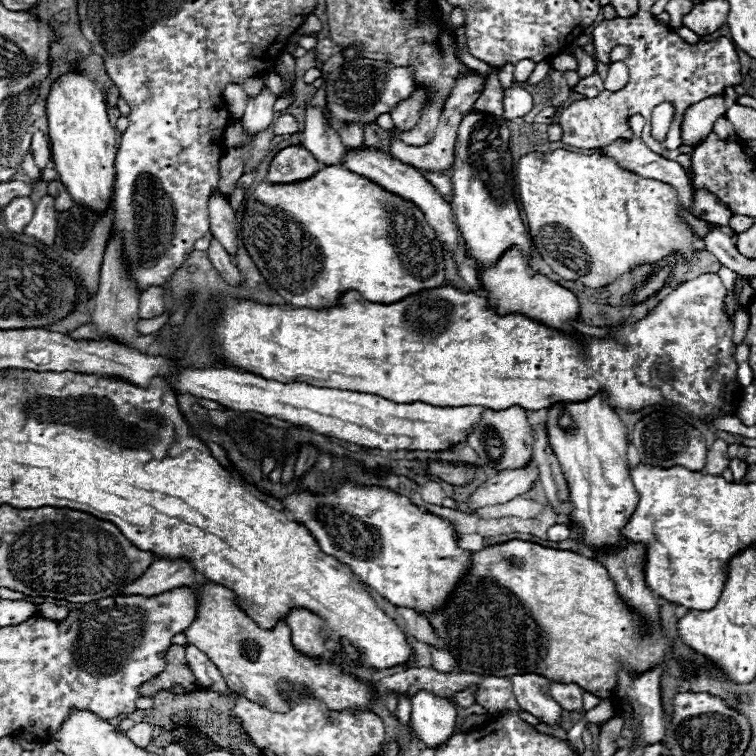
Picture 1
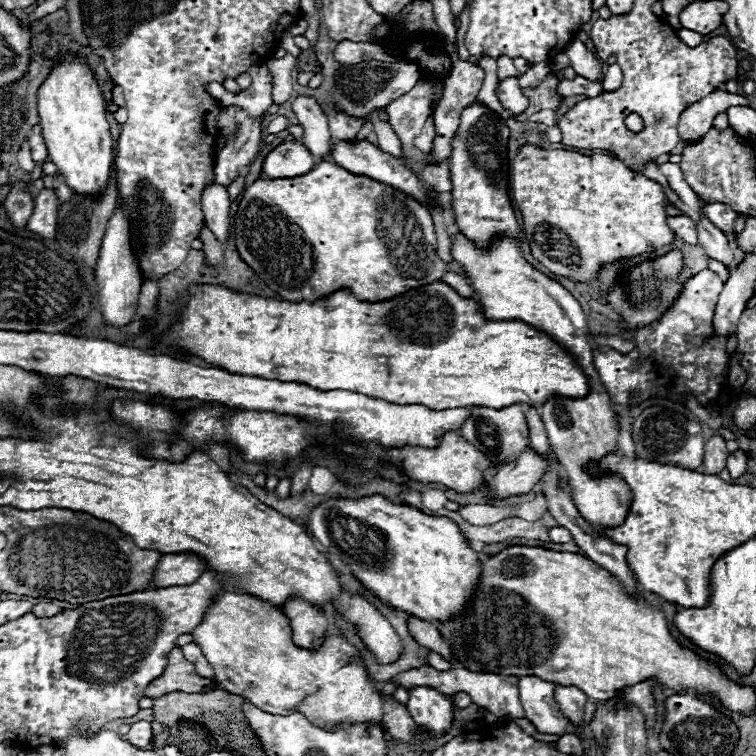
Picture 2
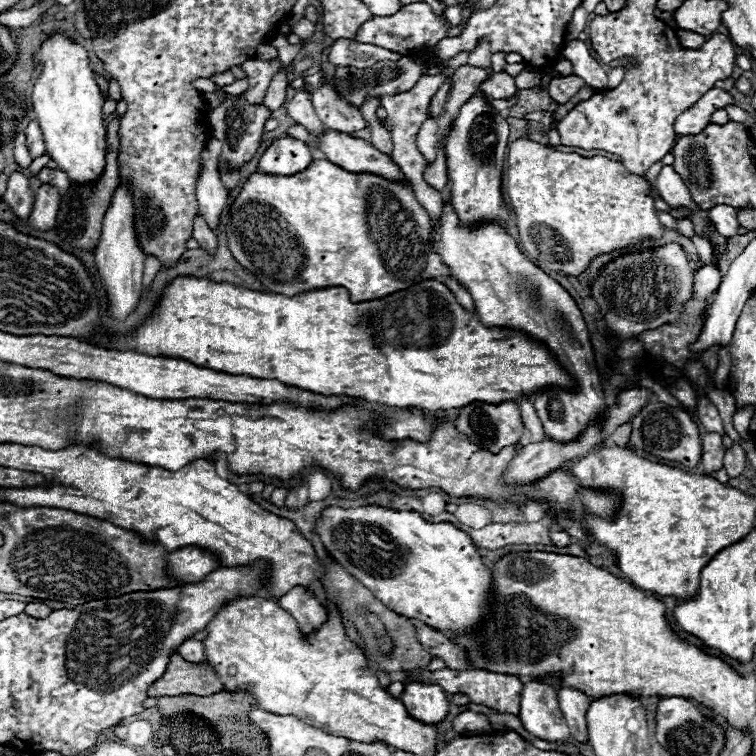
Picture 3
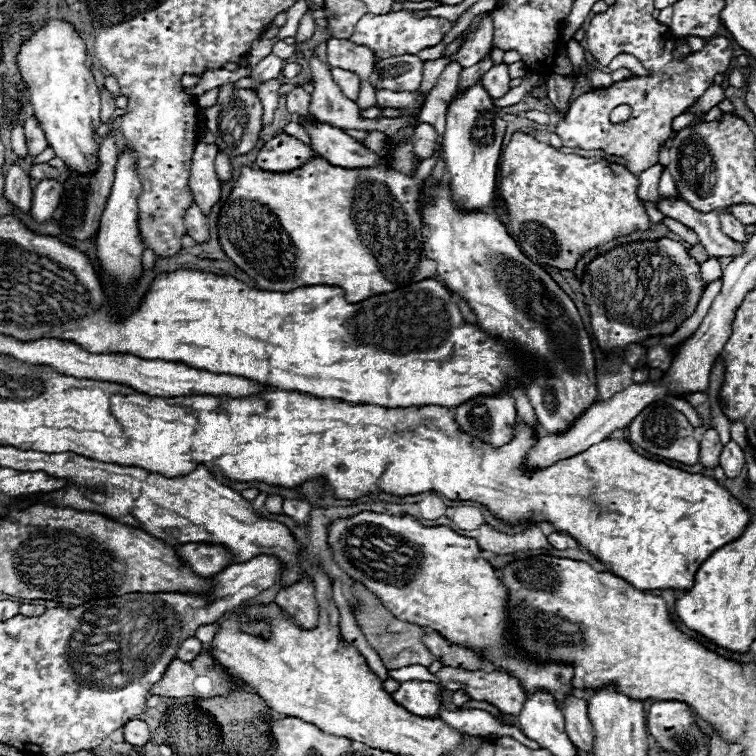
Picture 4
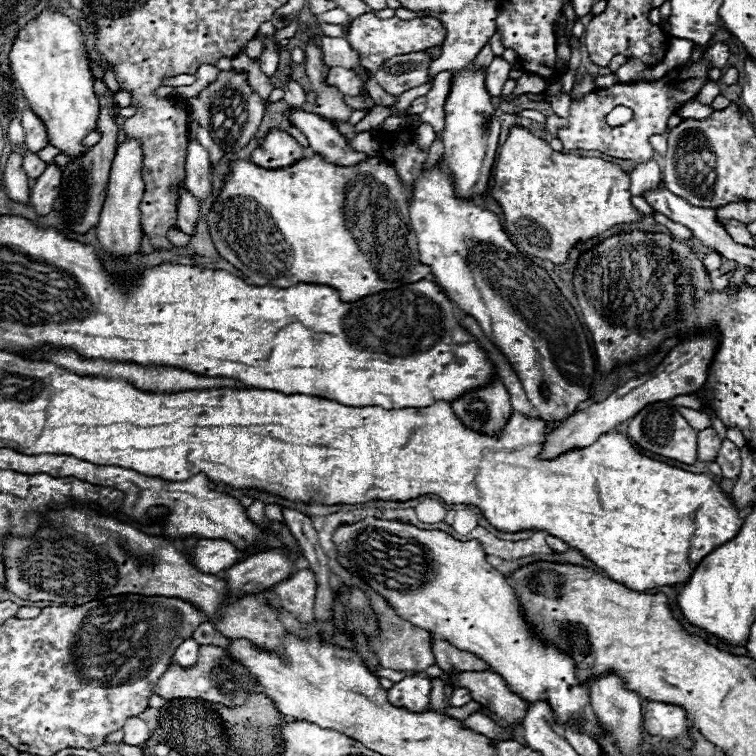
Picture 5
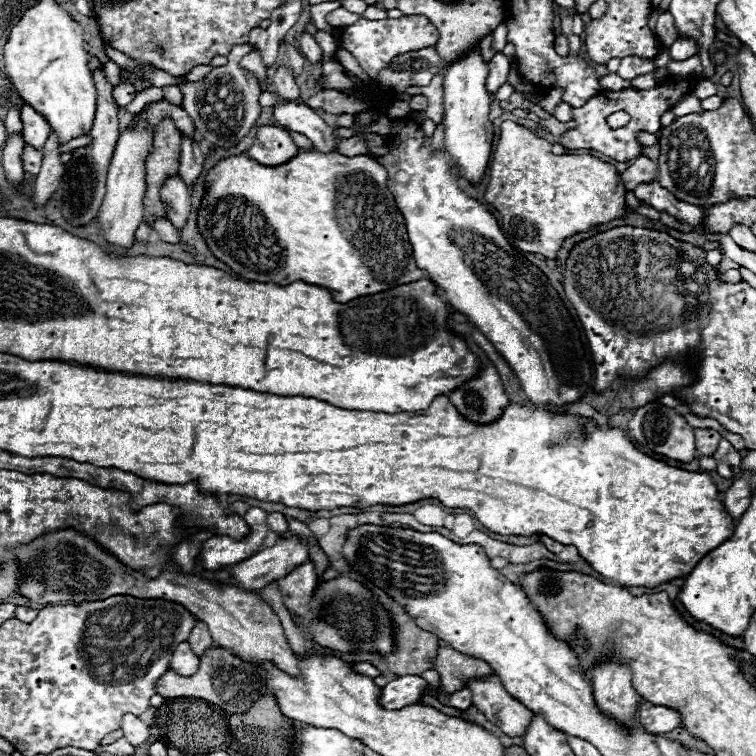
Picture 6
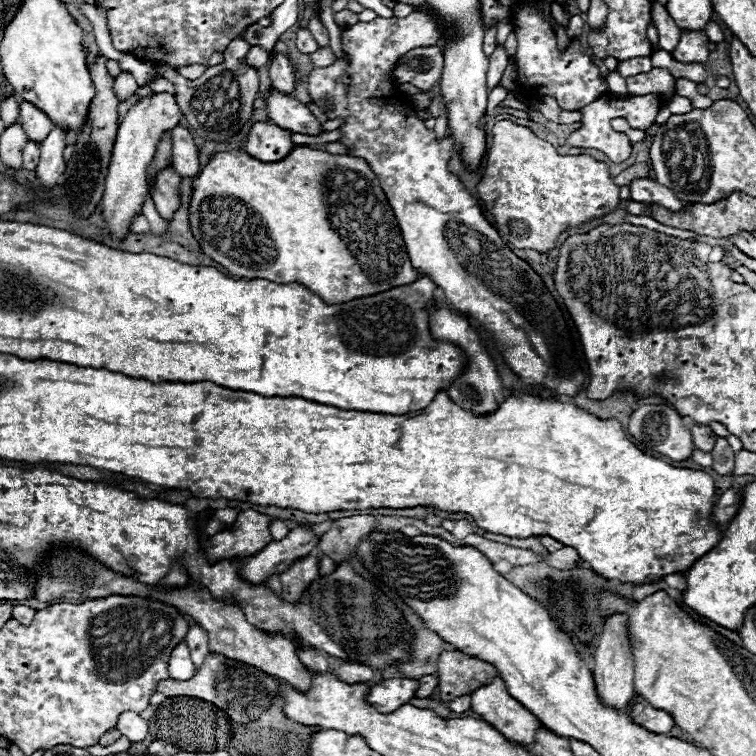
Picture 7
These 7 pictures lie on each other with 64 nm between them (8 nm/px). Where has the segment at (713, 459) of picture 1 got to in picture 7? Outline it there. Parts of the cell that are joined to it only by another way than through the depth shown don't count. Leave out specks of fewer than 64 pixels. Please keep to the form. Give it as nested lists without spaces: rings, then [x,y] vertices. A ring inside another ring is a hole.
[[[692,426],[690,428],[690,432],[692,432],[692,440],[694,440],[694,446],[698,448],[698,450],[704,450],[704,452],[710,452],[712,448],[714,448],[714,442],[716,442],[716,434],[712,432],[712,428],[710,426]]]

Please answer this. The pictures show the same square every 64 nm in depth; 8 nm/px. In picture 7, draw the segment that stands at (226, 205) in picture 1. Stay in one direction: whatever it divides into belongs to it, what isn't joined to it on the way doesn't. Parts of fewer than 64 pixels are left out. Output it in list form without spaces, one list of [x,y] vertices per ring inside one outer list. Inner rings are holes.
[[[182,124],[174,126],[170,132],[170,140],[172,140],[172,168],[180,176],[190,176],[190,178],[196,176],[200,170],[198,148],[196,148],[188,128]]]

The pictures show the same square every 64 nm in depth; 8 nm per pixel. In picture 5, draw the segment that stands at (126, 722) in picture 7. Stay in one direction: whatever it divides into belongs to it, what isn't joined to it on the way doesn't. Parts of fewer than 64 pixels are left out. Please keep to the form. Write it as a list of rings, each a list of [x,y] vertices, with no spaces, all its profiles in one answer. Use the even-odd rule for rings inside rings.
[[[132,716],[124,724],[124,742],[130,746],[142,746],[151,736],[151,730],[146,726],[144,720]]]

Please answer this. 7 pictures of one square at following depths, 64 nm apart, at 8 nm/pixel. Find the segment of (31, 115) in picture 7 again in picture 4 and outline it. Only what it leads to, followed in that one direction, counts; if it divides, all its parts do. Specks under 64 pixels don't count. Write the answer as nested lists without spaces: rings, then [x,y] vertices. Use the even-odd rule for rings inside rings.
[[[30,116],[24,122],[24,132],[26,132],[26,142],[28,142],[28,154],[30,156],[38,156],[48,146],[40,122],[34,116]]]

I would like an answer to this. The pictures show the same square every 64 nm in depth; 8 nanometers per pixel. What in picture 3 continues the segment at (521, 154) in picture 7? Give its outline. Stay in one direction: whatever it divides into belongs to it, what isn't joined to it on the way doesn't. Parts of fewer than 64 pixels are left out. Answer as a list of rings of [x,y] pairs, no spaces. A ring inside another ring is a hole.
[[[518,138],[510,144],[502,180],[506,180],[504,188],[516,214],[518,244],[524,254],[544,270],[578,276],[588,262],[602,252],[640,246],[644,238],[660,238],[664,234],[664,226],[656,218],[654,200],[648,196],[648,182],[610,158],[584,158],[580,154],[558,152],[552,146],[542,146],[528,138]]]

